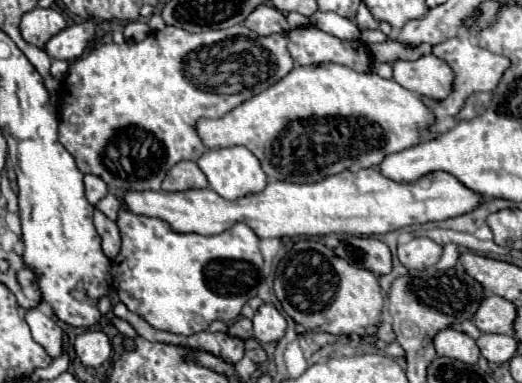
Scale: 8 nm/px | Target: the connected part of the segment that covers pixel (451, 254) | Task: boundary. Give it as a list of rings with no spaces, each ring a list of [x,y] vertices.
[[[447,244],[443,247],[443,253],[439,260],[439,263],[437,263],[436,267],[439,269],[439,271],[445,271],[451,267],[454,267],[457,264],[459,257],[459,251],[458,247],[453,244]]]

